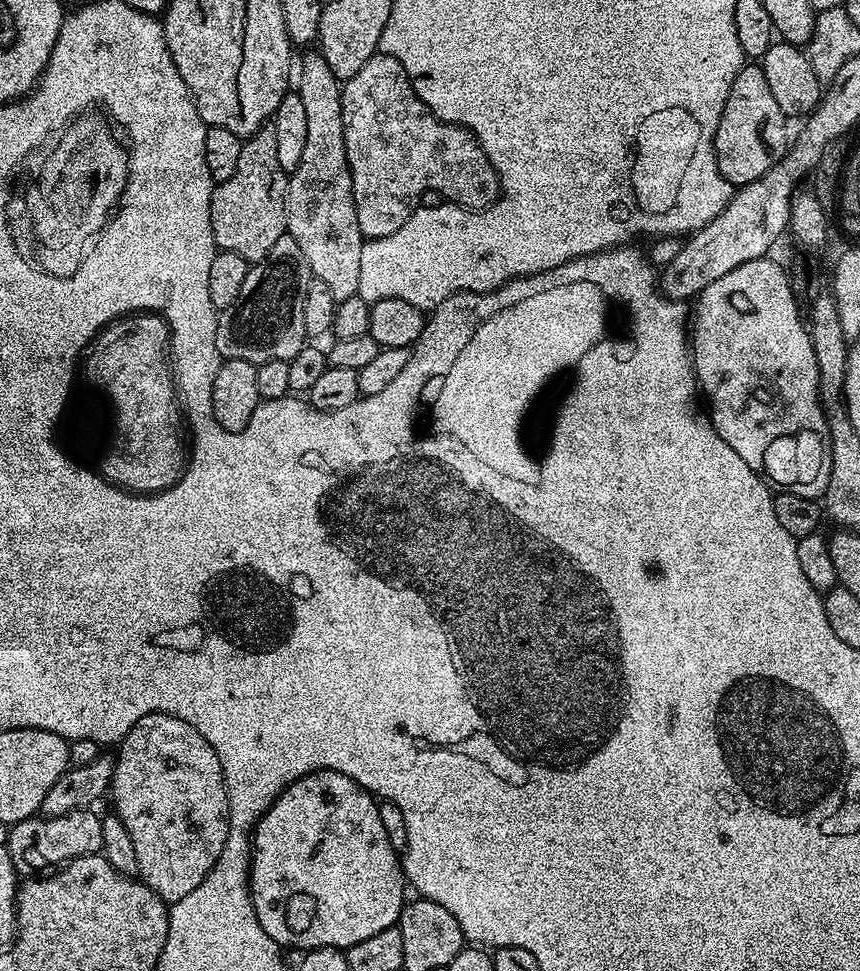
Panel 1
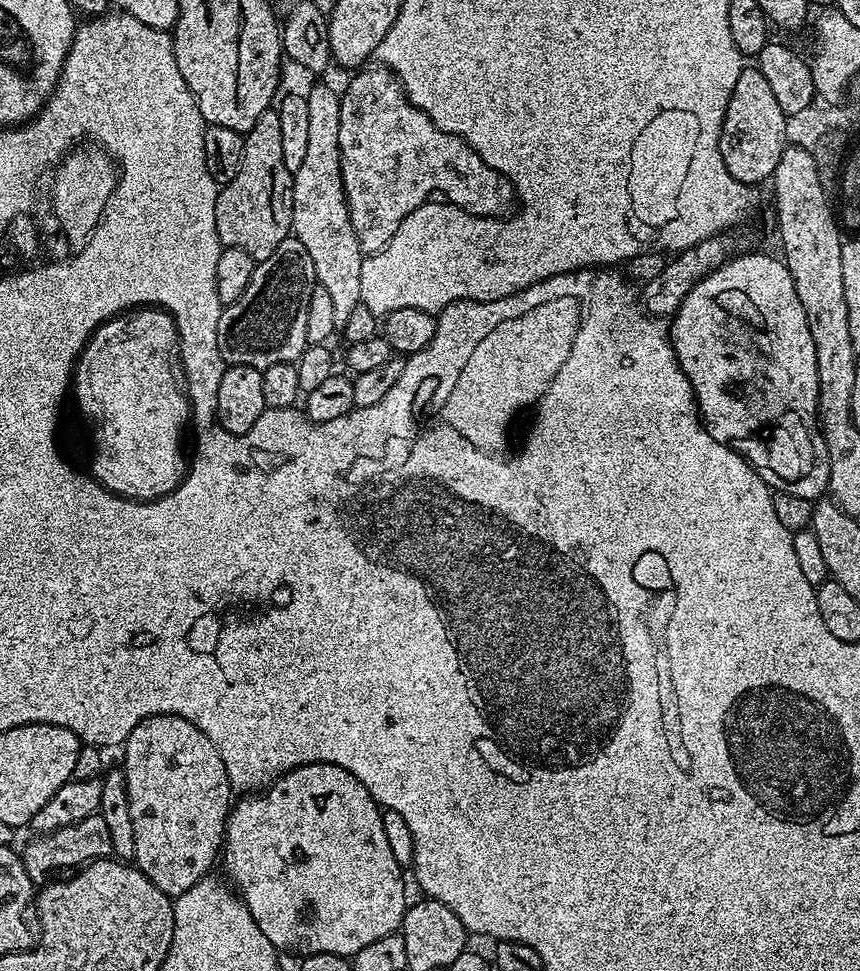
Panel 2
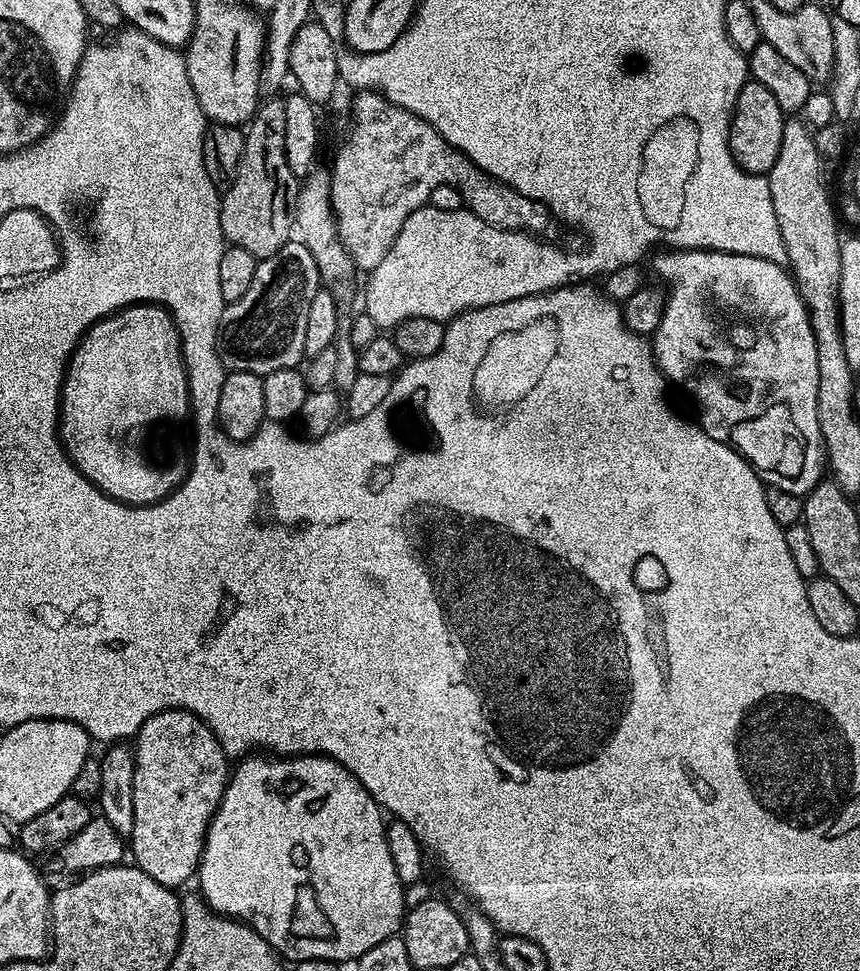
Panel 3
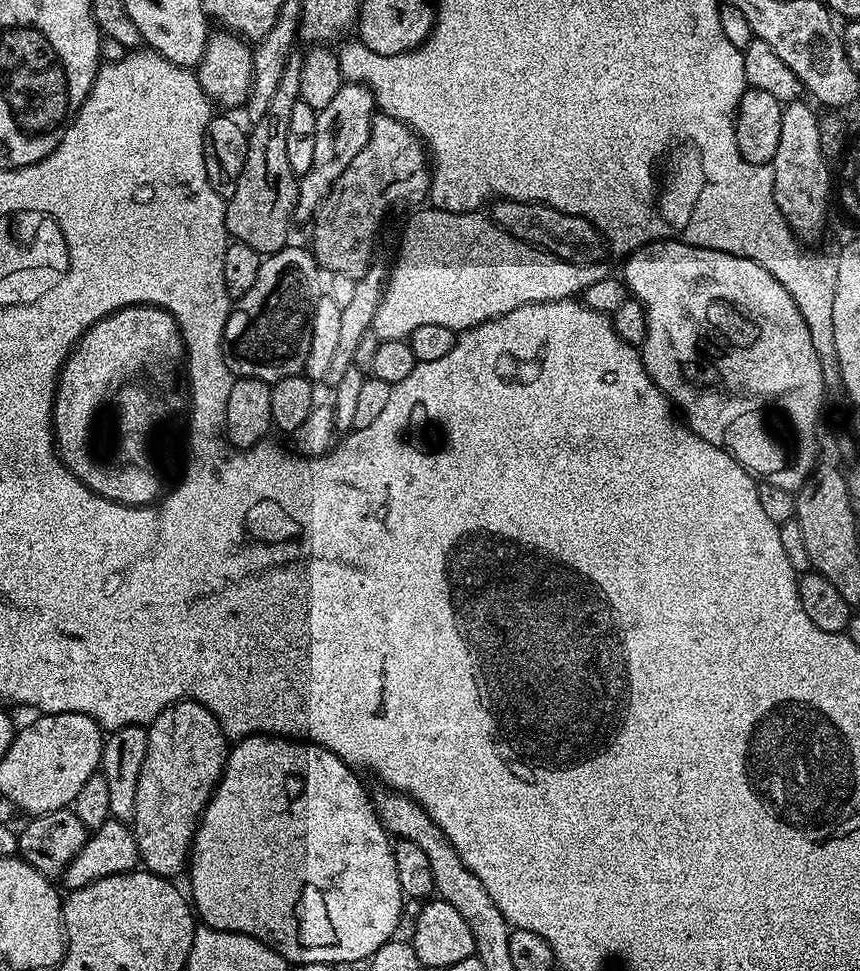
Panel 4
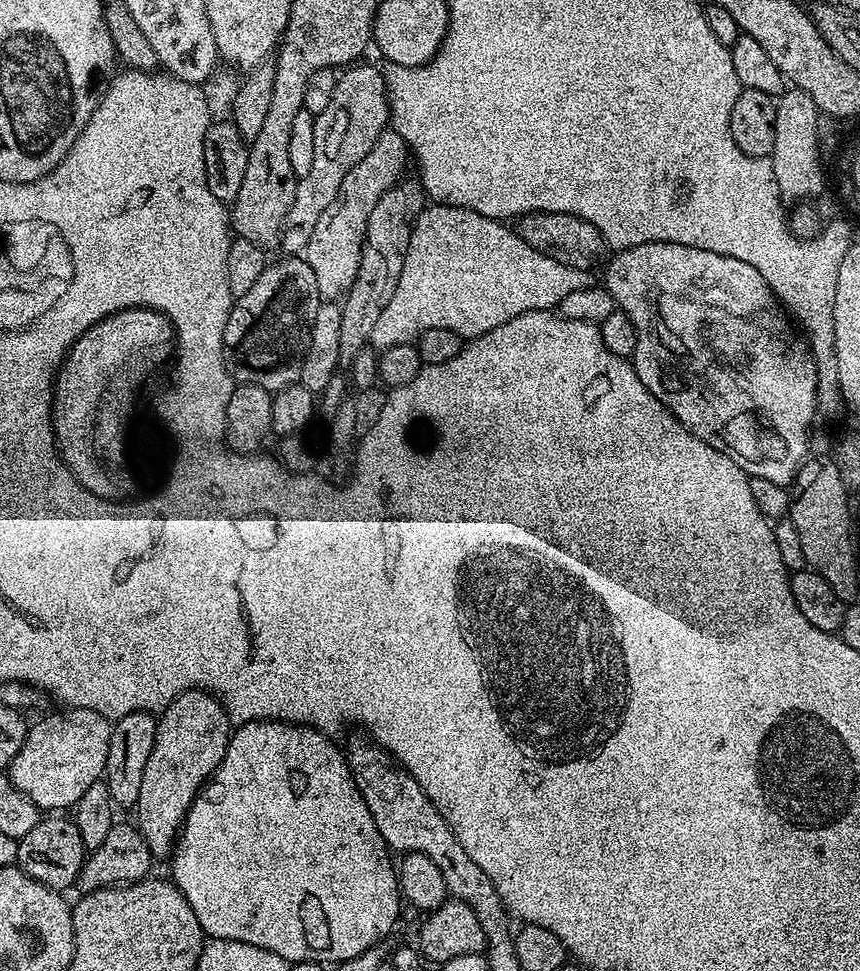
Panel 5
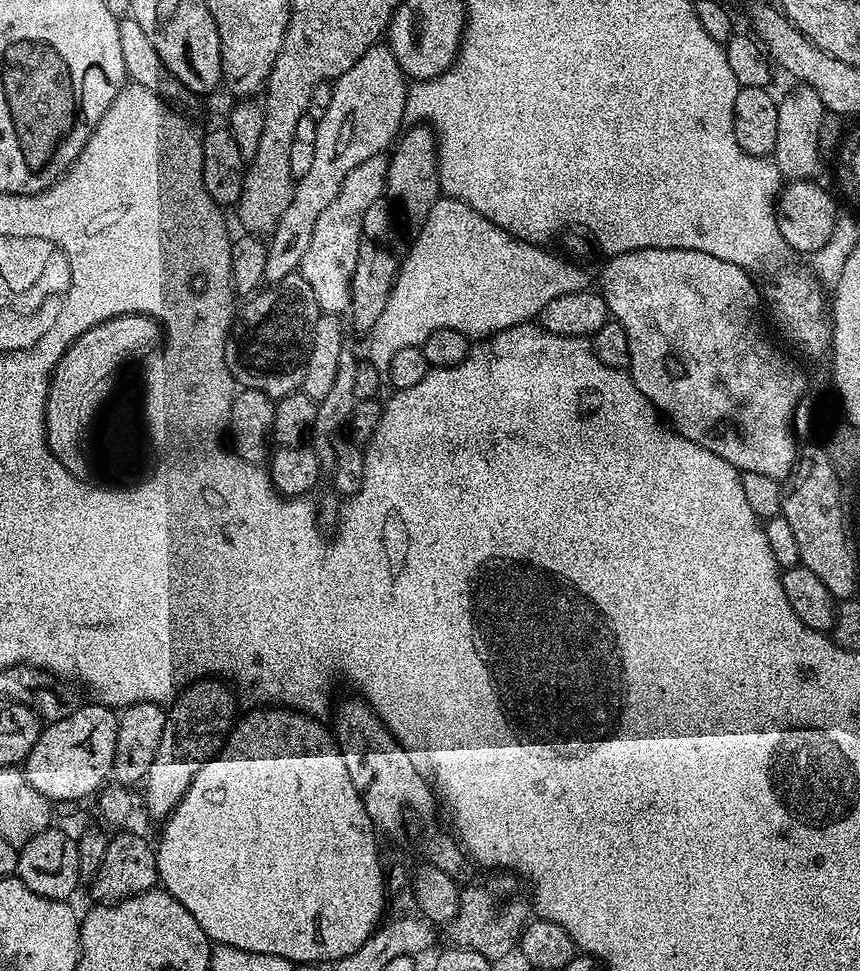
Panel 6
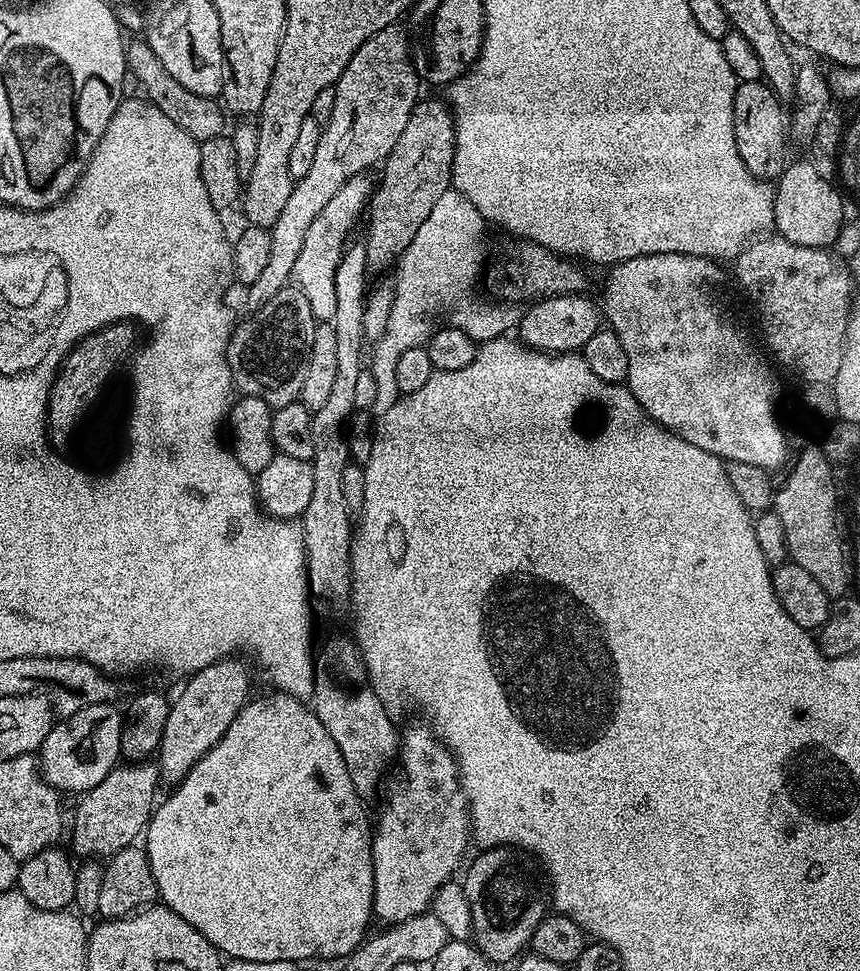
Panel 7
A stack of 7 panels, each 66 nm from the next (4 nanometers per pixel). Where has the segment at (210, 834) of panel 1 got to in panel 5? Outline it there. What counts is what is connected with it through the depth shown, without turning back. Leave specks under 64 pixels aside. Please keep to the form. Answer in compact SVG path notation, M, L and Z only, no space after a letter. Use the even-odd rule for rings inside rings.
M180 692L178 698L159 713L154 750L150 750L146 770L142 773L142 794L138 794L134 809L140 833L153 857L171 857L190 806L226 754L229 735L226 710L211 692Z

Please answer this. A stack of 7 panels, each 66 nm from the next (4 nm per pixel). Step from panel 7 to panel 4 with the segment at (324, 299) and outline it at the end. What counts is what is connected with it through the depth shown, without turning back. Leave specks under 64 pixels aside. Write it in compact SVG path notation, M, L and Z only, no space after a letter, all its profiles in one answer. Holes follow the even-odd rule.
M373 115L370 138L366 146L362 146L362 150L358 150L358 154L355 155L354 162L350 162L350 166L342 170L342 178L336 180L332 194L320 205L311 225L313 228L310 251L315 256L317 265L325 273L337 272L340 276L359 278L368 269L369 264L373 263L372 251L376 248L376 235L384 224L384 215L395 204L408 204L411 200L420 199L423 201L427 197L431 178L430 160L426 155L425 145L416 133L394 117Z

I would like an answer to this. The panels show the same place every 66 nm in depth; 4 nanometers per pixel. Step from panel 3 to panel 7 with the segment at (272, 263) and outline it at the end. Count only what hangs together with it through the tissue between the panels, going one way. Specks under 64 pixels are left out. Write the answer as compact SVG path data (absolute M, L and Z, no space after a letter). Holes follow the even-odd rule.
M287 286L274 295L266 306L252 315L245 315L243 319L241 324L239 321L233 327L232 336L228 339L228 365L232 371L233 385L245 396L262 398L262 402L266 402L273 410L297 403L302 382L306 379L310 346L314 342L314 330L318 323L316 315L310 310L310 302L306 302L299 288Z

